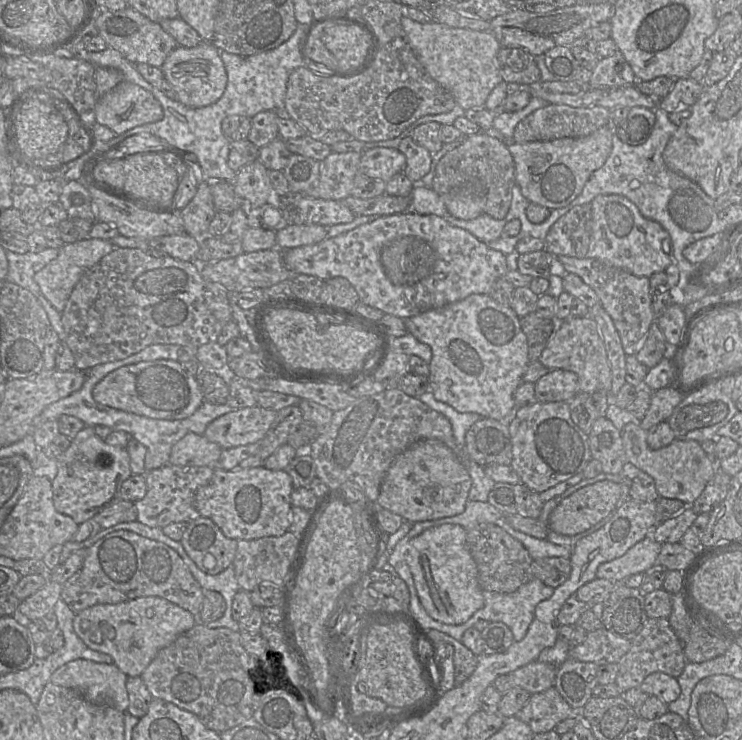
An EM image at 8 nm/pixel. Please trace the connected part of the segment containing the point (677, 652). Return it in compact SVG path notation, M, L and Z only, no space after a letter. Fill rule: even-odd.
M648 618L640 633L631 640L630 650L619 660L615 684L623 694L641 686L644 679L655 672L678 678L686 665L683 644L674 633L667 618Z

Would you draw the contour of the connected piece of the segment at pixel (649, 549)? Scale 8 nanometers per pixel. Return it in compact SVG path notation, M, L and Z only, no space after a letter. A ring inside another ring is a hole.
M651 535L631 547L624 555L601 564L596 577L613 582L623 580L634 574L644 574L658 562L662 544Z

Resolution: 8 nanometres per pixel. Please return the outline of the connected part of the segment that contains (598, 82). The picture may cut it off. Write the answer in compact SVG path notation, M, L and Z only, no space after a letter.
M617 49L614 55L600 58L588 84L595 89L610 89L635 85L635 82L636 76L631 66Z

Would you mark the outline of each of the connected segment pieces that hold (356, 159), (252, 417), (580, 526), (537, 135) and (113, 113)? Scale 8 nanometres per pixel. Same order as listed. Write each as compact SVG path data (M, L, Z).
M331 152L320 162L319 179L299 194L325 200L344 200L352 195L353 180L358 173L361 154Z
M259 405L233 409L213 420L203 435L222 449L252 444L265 437L276 413Z
M610 480L598 481L577 490L553 510L550 528L561 535L582 533L617 511L621 486Z
M549 104L522 119L515 127L512 140L516 143L525 143L587 136L609 123L609 111L602 106L571 107L562 104Z
M124 80L99 98L95 118L97 123L120 135L137 126L160 121L163 109L149 91Z

